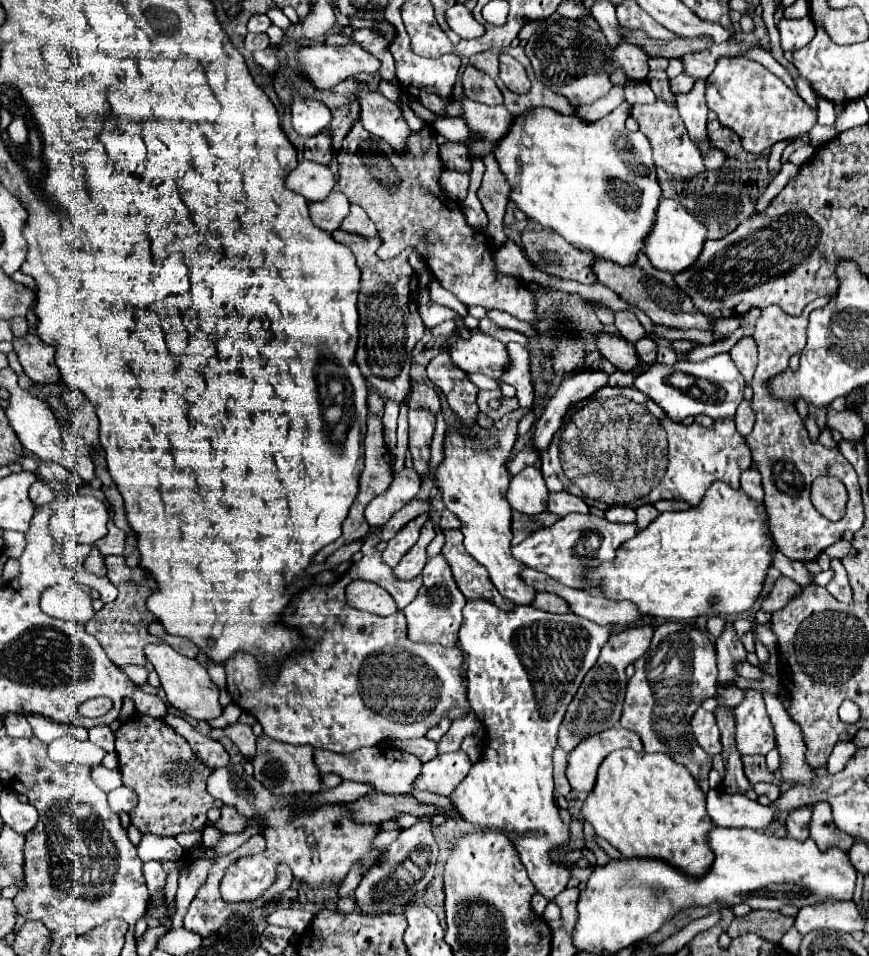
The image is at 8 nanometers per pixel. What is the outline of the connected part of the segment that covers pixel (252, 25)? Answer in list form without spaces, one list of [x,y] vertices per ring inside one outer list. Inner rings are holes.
[[[253,15],[247,23],[247,28],[249,32],[261,33],[267,31],[271,24],[272,22],[267,16],[265,20],[265,18],[260,15]]]

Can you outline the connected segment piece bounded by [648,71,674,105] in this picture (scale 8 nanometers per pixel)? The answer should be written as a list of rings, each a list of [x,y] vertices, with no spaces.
[[[650,71],[648,79],[650,79],[650,87],[652,87],[652,91],[656,93],[656,97],[660,97],[660,99],[664,99],[664,101],[668,101],[668,103],[672,105],[672,103],[674,103],[674,101],[672,101],[674,95],[672,95],[672,91],[670,91],[670,83],[668,83],[666,73],[664,73],[664,71]]]

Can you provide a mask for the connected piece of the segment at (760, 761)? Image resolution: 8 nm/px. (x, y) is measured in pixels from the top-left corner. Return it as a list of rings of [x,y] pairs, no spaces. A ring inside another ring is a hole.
[[[754,755],[752,757],[744,757],[742,763],[744,763],[746,777],[748,777],[748,781],[752,785],[758,783],[758,781],[768,781],[768,783],[774,783],[774,785],[780,785],[782,783],[774,773],[768,771],[764,757],[754,757]]]

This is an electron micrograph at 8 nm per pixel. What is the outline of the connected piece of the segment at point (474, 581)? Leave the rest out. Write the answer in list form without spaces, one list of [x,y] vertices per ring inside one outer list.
[[[446,529],[446,545],[442,549],[442,555],[446,557],[448,565],[452,567],[454,579],[458,583],[458,589],[464,593],[464,597],[468,601],[472,599],[486,599],[490,603],[494,603],[496,607],[500,607],[502,611],[510,611],[514,607],[512,601],[506,601],[506,597],[502,597],[492,581],[488,579],[486,569],[466,553],[464,545],[462,545],[462,533],[458,529]]]

